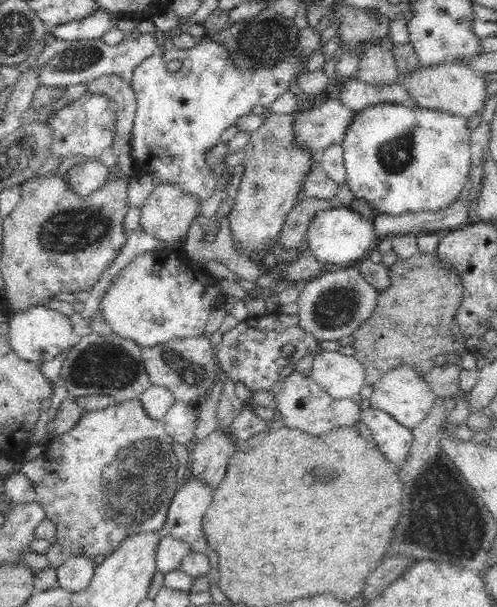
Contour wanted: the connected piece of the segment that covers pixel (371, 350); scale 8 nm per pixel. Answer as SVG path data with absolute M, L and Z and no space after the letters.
M417 252L411 258L397 260L389 267L390 287L378 292L378 303L373 314L352 332L354 357L366 372L365 385L373 386L390 370L403 364L412 366L424 376L437 366L437 356L468 348L454 320L463 298L463 285L450 264L441 262L437 253Z

